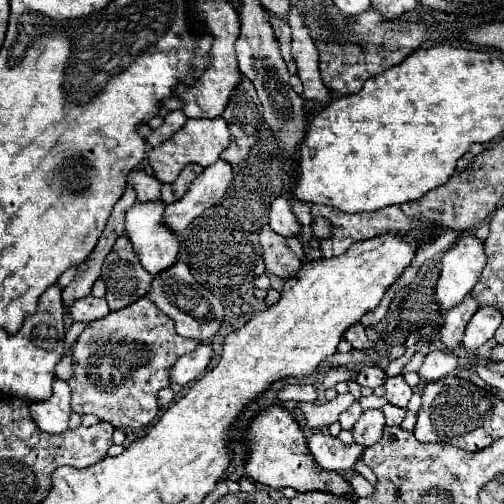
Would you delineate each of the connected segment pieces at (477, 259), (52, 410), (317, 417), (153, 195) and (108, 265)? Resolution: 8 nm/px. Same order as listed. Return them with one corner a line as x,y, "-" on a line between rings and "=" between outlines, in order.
463,236
455,246
443,254
443,270
435,286
435,302
439,304
439,318
459,306
477,284
485,266
483,242
475,236
=
55,380
53,382
53,396
49,400
43,402
27,402
31,418
35,420
35,424
49,432
49,434
61,434
63,430
67,430
67,422
69,422
69,414
71,414
71,388
65,380
=
349,392
347,394
339,394
335,400
331,402
325,402
321,406
315,406
311,402
299,402
297,408
303,410
305,418
307,418
307,424
311,428
321,428
321,426
329,426
331,422
337,422
339,414
349,408
351,404
355,402
355,396
351,396
=
131,170
127,174
127,184
137,192
137,200
141,202
149,202
149,200
157,200
161,196
161,184
147,176
143,170
=
125,234
115,240
113,250
105,258
101,278
107,286
105,298
109,302
109,310
121,310
143,298
149,282
153,280
141,266

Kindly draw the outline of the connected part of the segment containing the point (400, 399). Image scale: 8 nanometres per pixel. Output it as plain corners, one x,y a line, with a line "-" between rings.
389,376
383,384
385,388
385,398
393,404
393,406
401,406
407,408
407,402
413,396
413,390
409,388
409,384
403,380
403,376

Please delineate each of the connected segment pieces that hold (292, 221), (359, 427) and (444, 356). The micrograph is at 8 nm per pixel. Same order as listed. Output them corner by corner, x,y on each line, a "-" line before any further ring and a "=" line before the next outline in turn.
279,196
273,204
271,204
271,212
269,212
269,226
281,234
283,238
291,238
301,234
301,222
297,220
297,216
293,214
293,204
289,202
287,196
=
371,409
361,414
357,424
353,426
353,436
361,446
373,446
385,428
385,418
381,410
=
433,350
425,356
425,362
419,370
423,382
435,382
457,368
457,356
449,350

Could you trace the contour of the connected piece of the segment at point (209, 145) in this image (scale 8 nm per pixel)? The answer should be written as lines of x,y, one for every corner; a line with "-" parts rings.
223,118
187,120
185,126
181,130
177,130
169,140
165,140
161,146
149,150
147,158
149,158
151,168
155,170
157,180
173,184
185,164
195,162
195,164
201,164
201,166
211,166
221,156
223,148
227,148
229,142
231,142
229,126
227,126
227,122

